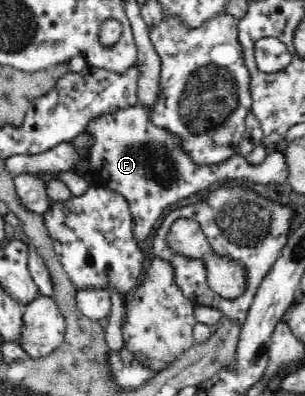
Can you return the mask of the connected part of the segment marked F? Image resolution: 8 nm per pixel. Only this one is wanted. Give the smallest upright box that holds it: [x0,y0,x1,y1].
[86,104,288,239]

